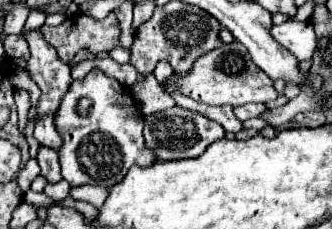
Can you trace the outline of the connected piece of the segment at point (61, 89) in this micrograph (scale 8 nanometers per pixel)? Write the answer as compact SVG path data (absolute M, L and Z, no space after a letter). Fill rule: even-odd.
M40 29L26 31L24 39L30 45L30 59L26 61L24 69L42 91L38 101L38 117L46 113L54 115L72 83L70 65L58 59L56 51L44 41Z

